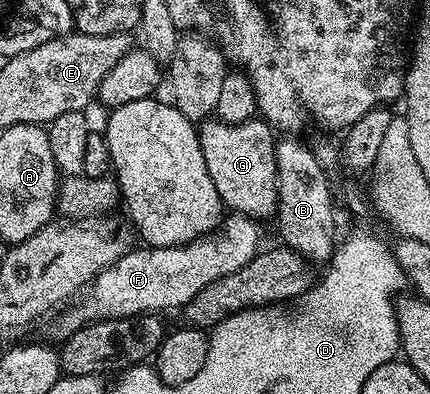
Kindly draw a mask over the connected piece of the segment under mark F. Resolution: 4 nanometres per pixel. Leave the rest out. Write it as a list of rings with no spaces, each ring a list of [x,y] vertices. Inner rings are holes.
[[[231,213],[224,218],[213,237],[194,239],[182,247],[139,245],[127,251],[94,279],[78,302],[68,306],[58,316],[60,319],[55,323],[56,340],[69,338],[77,329],[97,319],[164,313],[174,307],[175,310],[182,309],[189,301],[193,301],[193,297],[197,297],[197,293],[201,293],[201,289],[205,289],[205,285],[217,281],[217,277],[229,277],[229,273],[237,273],[237,269],[259,254],[259,227],[260,224],[248,215]]]

